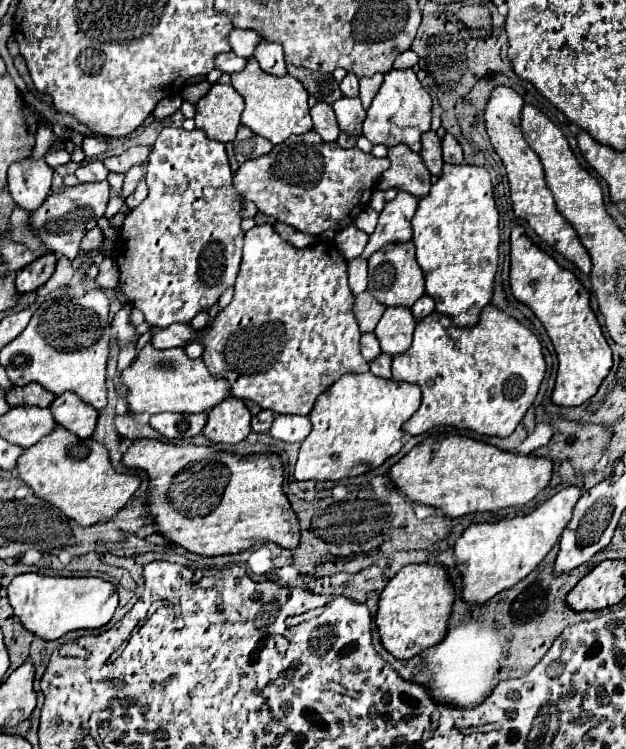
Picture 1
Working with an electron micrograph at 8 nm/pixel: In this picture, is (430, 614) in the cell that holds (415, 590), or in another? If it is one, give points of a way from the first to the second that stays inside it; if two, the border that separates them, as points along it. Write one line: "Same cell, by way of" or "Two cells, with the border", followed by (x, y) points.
Same cell, by way of (418, 613)

